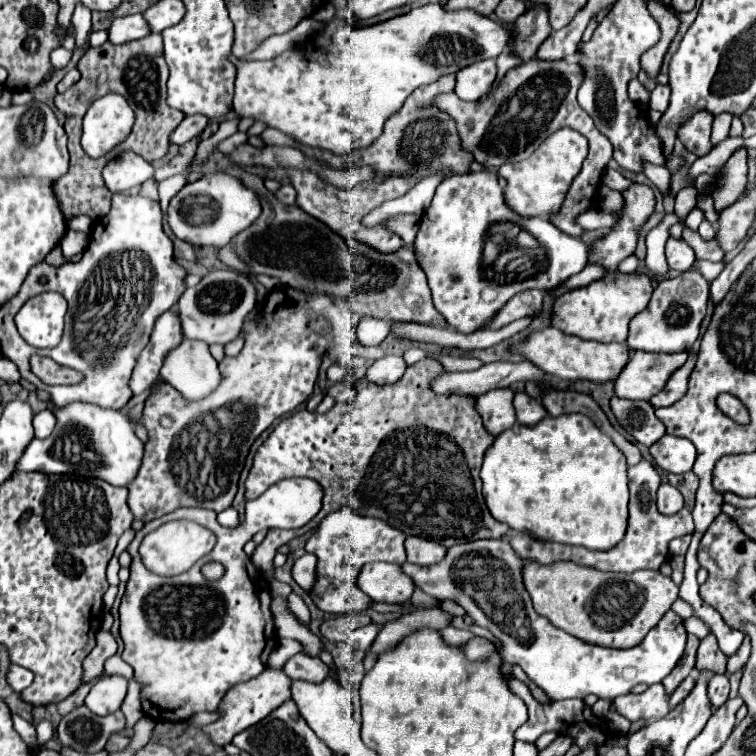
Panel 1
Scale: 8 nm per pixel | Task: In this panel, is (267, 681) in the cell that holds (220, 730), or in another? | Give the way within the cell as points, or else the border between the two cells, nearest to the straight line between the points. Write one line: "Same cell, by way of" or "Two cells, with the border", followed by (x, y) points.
Same cell, by way of (225, 735), (233, 717)

